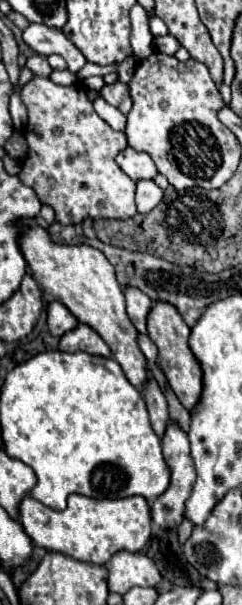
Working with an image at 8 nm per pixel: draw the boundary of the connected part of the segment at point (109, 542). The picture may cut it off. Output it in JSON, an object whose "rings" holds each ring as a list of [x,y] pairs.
{"rings":[[[71,494],[63,512],[53,510],[39,500],[27,496],[19,506],[19,514],[25,532],[31,540],[35,540],[37,546],[91,564],[105,564],[115,552],[121,550],[139,552],[151,536],[151,514],[149,504],[143,496],[97,500],[81,494]]]}

